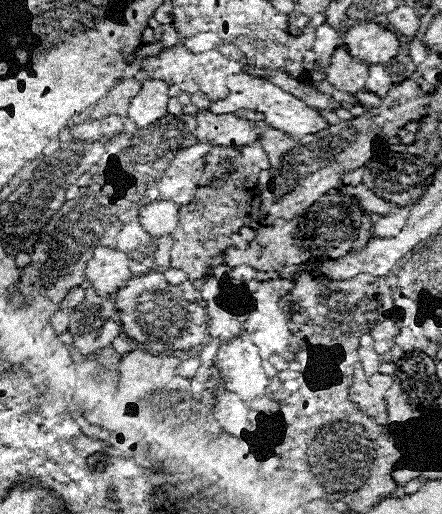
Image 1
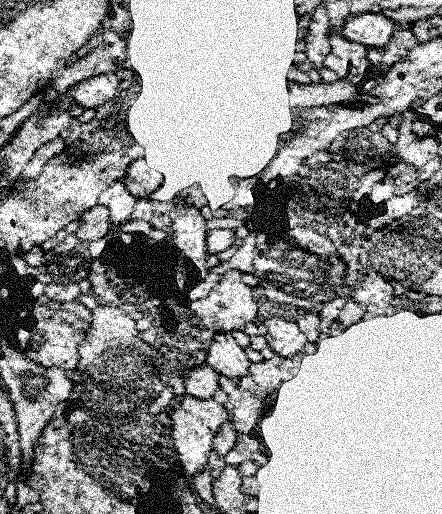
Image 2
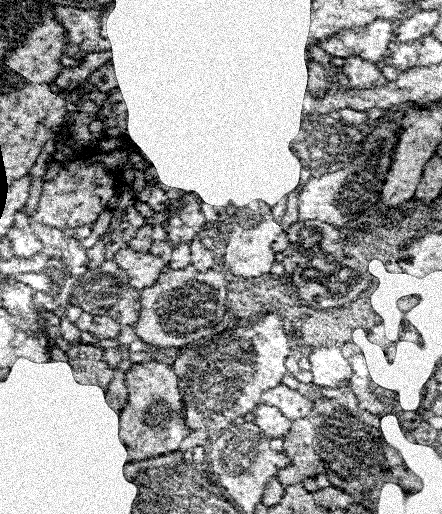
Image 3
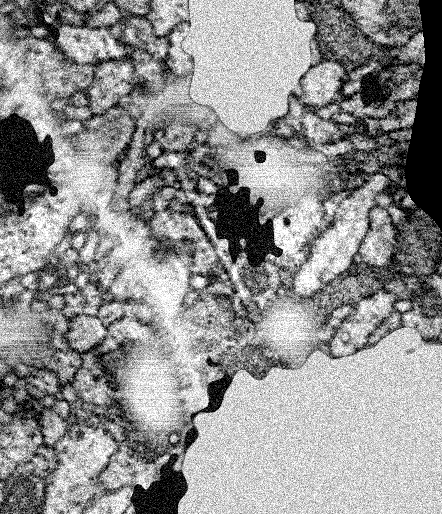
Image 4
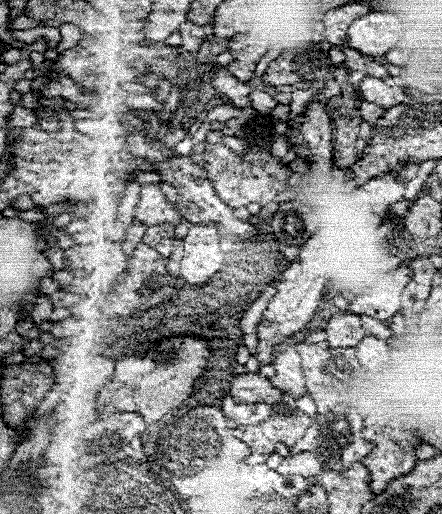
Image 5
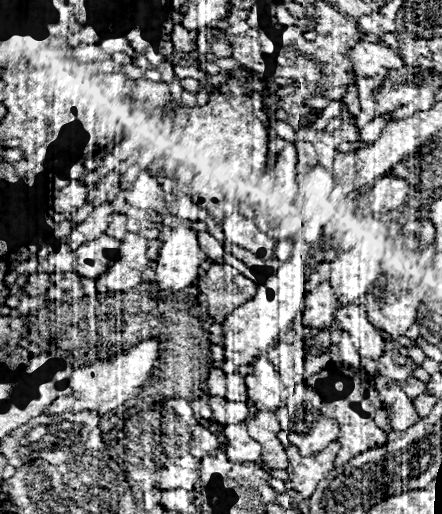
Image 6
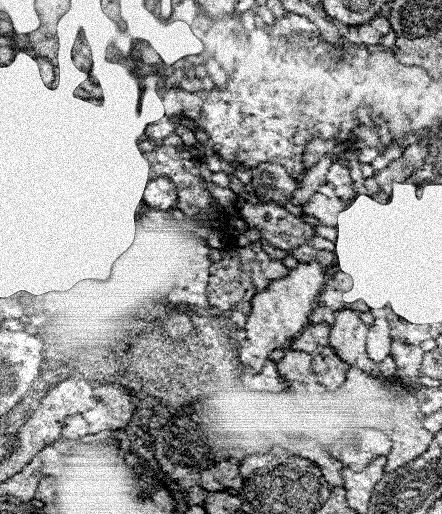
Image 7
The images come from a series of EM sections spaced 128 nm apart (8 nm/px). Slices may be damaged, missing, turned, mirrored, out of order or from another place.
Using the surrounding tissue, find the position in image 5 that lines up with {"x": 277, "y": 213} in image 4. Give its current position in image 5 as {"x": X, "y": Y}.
{"x": 322, "y": 161}

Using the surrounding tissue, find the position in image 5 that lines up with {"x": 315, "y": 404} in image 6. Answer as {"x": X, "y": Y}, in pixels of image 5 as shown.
{"x": 348, "y": 439}

